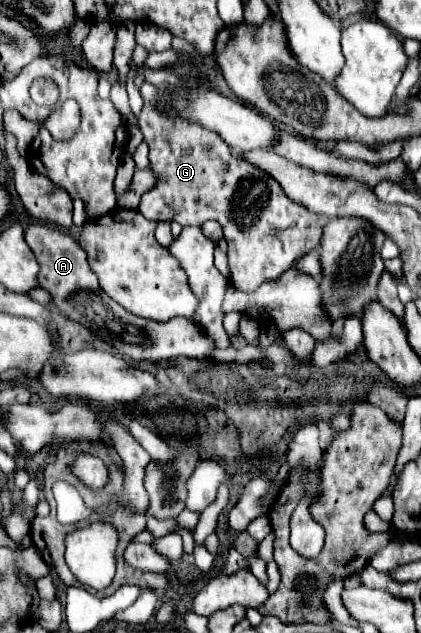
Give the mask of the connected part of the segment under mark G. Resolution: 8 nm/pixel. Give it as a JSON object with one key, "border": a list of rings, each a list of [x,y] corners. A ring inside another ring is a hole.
{"border":[[[145,104],[145,106],[143,106],[143,116],[139,116],[139,128],[141,128],[143,136],[145,136],[147,146],[149,146],[149,168],[151,168],[151,172],[153,172],[155,178],[157,178],[155,186],[141,196],[141,204],[139,204],[141,214],[145,214],[145,218],[149,218],[149,220],[175,220],[175,222],[179,222],[179,224],[217,220],[217,222],[223,226],[223,234],[225,234],[225,240],[227,240],[227,244],[229,244],[229,248],[227,248],[229,280],[231,280],[231,284],[233,284],[237,290],[247,292],[247,294],[253,294],[263,282],[273,282],[273,280],[277,280],[277,278],[287,270],[287,266],[293,264],[295,258],[299,258],[301,254],[305,254],[305,250],[317,246],[317,238],[321,238],[321,228],[323,228],[321,222],[319,222],[319,218],[317,218],[315,214],[311,214],[309,210],[305,210],[305,206],[291,202],[291,200],[285,196],[285,192],[281,190],[279,182],[273,180],[273,178],[269,178],[263,170],[257,170],[255,166],[249,166],[247,162],[241,162],[239,158],[233,158],[231,148],[229,148],[217,134],[205,130],[203,126],[193,126],[193,124],[189,124],[189,122],[181,122],[181,120],[175,120],[175,118],[165,118],[165,116],[159,114],[159,110],[157,110],[153,104]]]}

